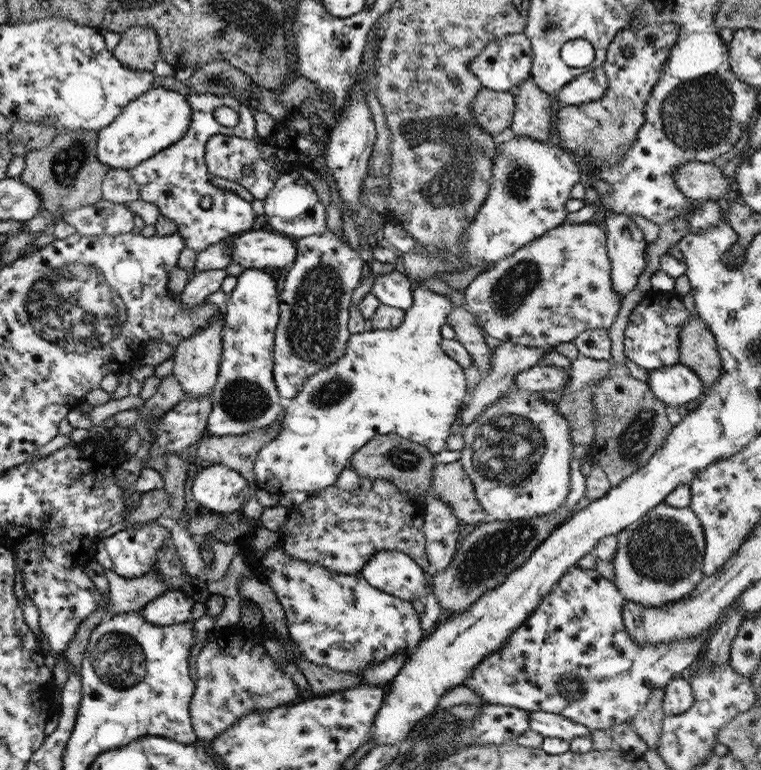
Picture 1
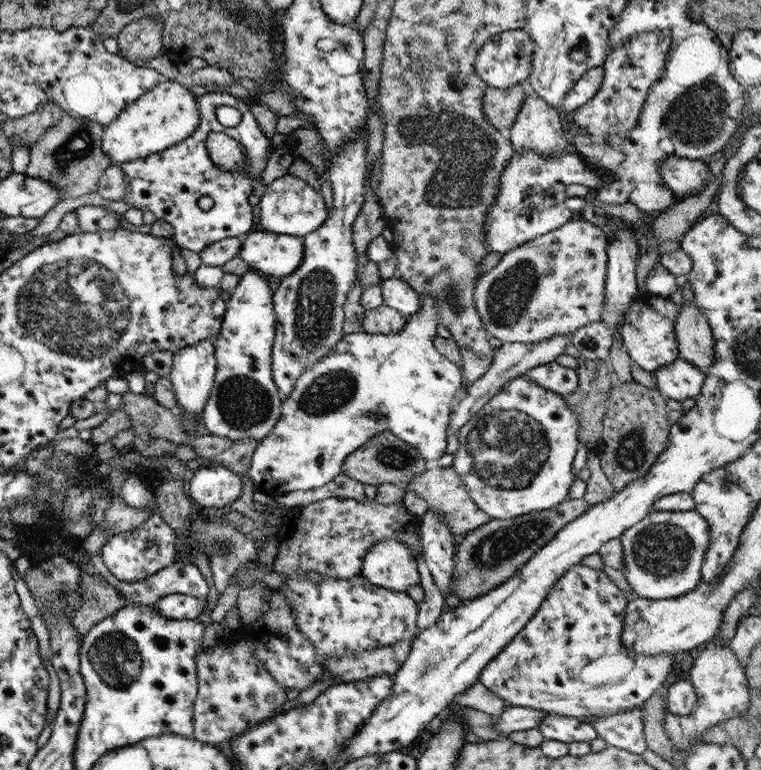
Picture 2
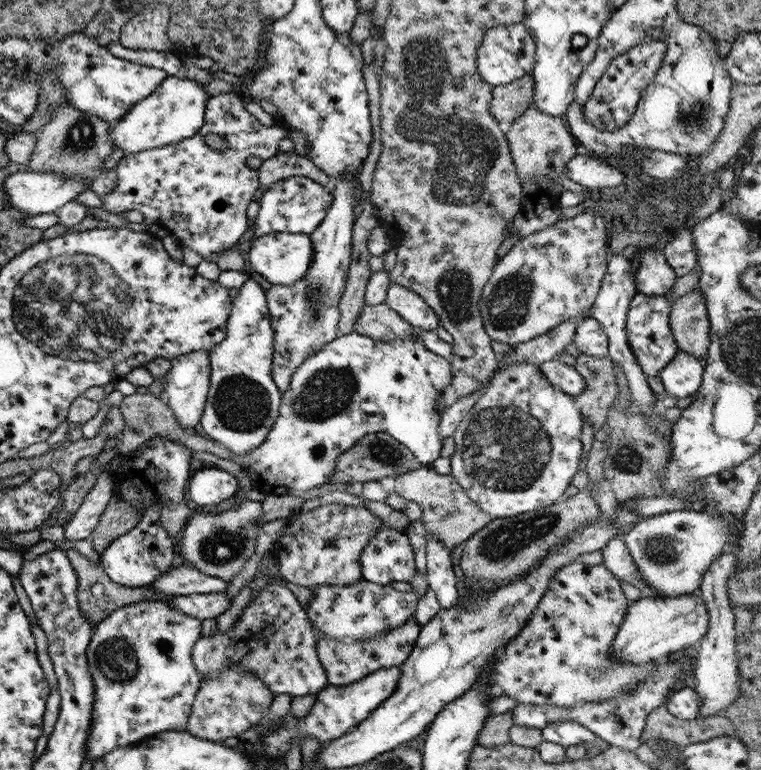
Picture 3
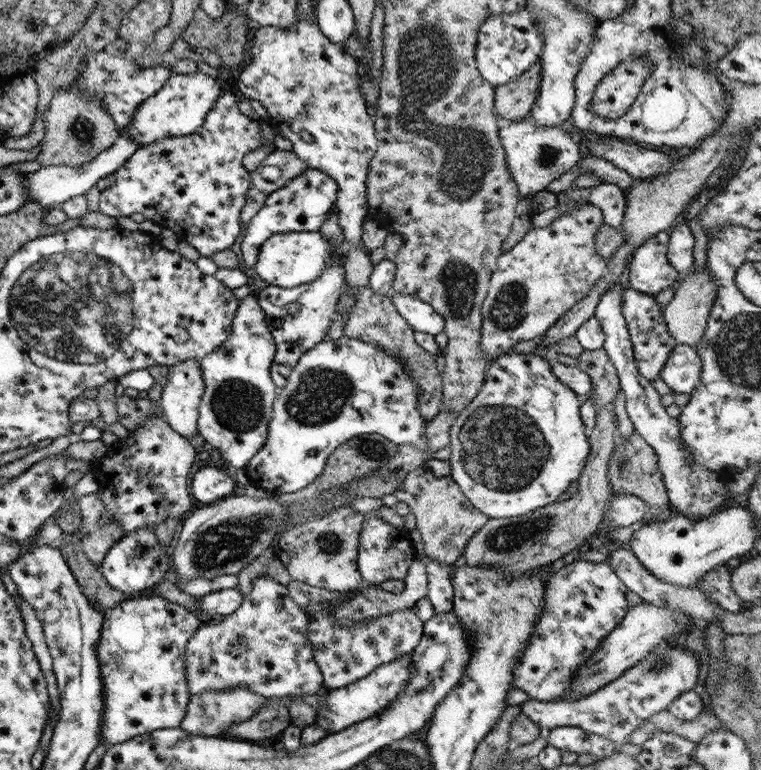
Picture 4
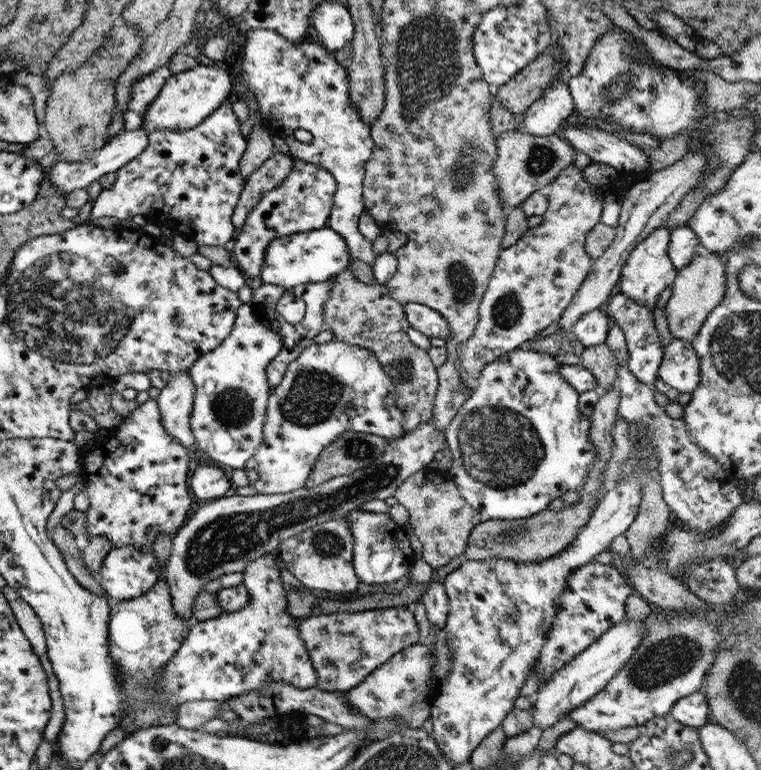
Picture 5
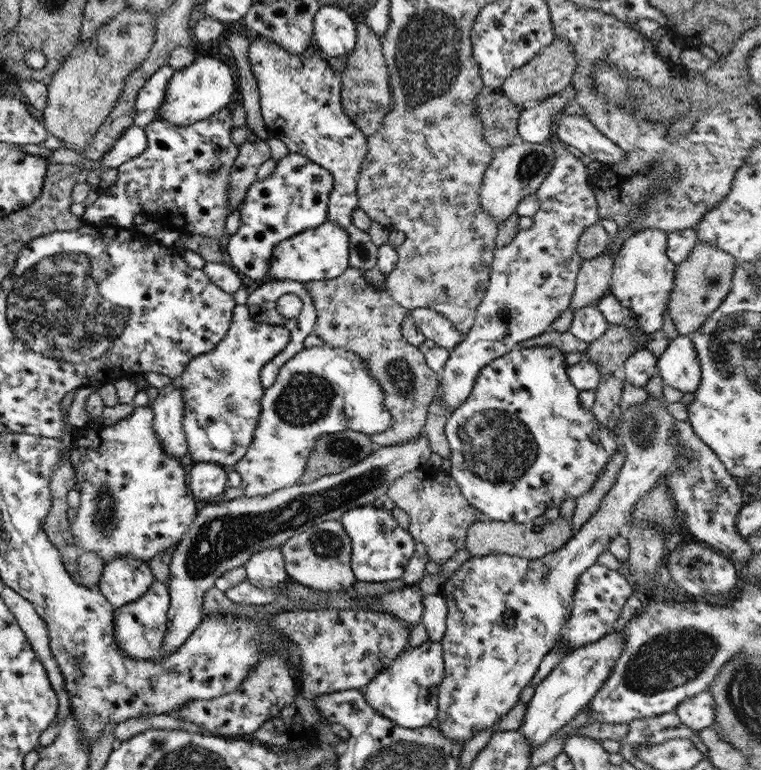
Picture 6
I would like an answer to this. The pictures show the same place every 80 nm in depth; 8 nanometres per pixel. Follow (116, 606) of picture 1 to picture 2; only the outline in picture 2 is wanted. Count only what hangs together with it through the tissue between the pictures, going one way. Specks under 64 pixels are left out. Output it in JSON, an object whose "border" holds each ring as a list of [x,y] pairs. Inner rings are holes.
{"border":[[[81,549],[81,556],[88,557],[90,559],[91,565],[97,574],[100,574],[107,584],[114,586],[122,598],[126,606],[141,606],[142,604],[149,605],[155,604],[162,596],[167,596],[168,594],[186,594],[187,596],[194,596],[197,600],[205,600],[207,596],[207,583],[205,579],[200,575],[199,570],[194,564],[185,564],[179,561],[171,563],[169,566],[158,570],[155,574],[151,576],[146,576],[143,580],[136,580],[133,582],[123,582],[117,577],[114,577],[109,569],[101,562],[101,557],[99,554],[90,554]]]}

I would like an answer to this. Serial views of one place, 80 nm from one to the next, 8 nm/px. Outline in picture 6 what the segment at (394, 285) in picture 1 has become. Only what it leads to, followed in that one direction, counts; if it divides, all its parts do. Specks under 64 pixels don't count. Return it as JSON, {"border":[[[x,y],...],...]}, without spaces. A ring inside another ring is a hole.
{"border":[[[412,308],[407,314],[424,338],[432,340],[440,349],[449,352],[463,338],[444,316],[431,309]]]}

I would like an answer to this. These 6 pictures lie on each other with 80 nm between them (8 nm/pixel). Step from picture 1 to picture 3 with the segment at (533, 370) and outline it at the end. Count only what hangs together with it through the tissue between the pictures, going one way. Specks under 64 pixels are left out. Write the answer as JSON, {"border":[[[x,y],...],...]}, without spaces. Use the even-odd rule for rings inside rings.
{"border":[[[555,358],[538,366],[543,379],[551,384],[551,387],[559,388],[559,391],[573,398],[585,390],[584,376],[579,375],[573,367],[562,364]]]}

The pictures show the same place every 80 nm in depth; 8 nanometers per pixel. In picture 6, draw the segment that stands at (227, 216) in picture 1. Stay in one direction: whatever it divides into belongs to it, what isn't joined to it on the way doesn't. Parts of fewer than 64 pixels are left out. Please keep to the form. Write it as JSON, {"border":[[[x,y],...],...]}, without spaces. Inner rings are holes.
{"border":[[[223,107],[219,109],[215,114],[208,116],[206,119],[198,120],[193,124],[189,124],[187,126],[177,126],[175,124],[171,124],[170,122],[165,122],[164,120],[153,120],[149,124],[146,124],[142,129],[146,134],[146,147],[141,154],[135,156],[131,160],[127,160],[127,162],[121,164],[116,170],[116,179],[113,185],[109,185],[106,190],[101,191],[96,200],[91,203],[89,207],[87,207],[79,216],[79,218],[86,224],[99,224],[102,219],[113,218],[115,224],[119,227],[132,228],[132,218],[133,216],[137,216],[137,214],[141,214],[147,218],[147,220],[151,220],[156,222],[161,227],[171,228],[171,230],[175,230],[175,232],[179,232],[179,234],[183,234],[183,236],[187,236],[188,234],[195,234],[198,236],[203,236],[206,240],[212,241],[217,240],[219,236],[223,236],[224,234],[224,224],[226,219],[227,205],[228,204],[228,190],[229,190],[229,169],[231,169],[231,165],[233,165],[233,160],[238,153],[238,146],[231,142],[231,136],[229,135],[229,130],[231,130],[231,112]]]}

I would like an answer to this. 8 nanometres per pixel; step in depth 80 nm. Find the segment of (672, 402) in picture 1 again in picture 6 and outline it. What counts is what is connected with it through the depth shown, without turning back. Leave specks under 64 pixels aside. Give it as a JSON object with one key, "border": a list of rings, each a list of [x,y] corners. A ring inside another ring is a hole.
{"border":[[[677,335],[668,340],[668,345],[657,357],[656,370],[666,386],[679,390],[681,393],[694,393],[700,382],[700,365],[689,336]]]}

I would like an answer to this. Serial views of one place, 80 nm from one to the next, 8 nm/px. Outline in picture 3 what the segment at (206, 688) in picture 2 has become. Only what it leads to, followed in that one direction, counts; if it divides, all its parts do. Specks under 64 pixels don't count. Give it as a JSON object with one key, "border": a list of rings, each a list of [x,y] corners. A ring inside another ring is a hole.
{"border":[[[229,663],[224,671],[203,679],[195,693],[186,722],[186,731],[197,738],[219,742],[236,741],[245,730],[257,724],[271,706],[274,694],[261,679]]]}

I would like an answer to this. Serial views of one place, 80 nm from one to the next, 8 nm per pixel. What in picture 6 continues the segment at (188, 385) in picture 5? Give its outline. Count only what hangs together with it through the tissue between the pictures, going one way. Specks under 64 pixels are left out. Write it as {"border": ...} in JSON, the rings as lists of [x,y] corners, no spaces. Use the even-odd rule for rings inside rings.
{"border":[[[167,384],[149,406],[153,410],[153,434],[164,453],[172,459],[179,459],[188,452],[183,434],[183,390],[175,384]]]}

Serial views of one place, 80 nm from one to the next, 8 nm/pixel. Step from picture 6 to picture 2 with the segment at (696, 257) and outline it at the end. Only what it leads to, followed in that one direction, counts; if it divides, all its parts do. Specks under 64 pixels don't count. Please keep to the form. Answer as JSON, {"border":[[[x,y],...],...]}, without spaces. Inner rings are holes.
{"border":[[[694,302],[680,305],[675,319],[674,335],[678,346],[678,358],[686,360],[701,373],[713,365],[715,359],[713,337],[706,318],[698,311]]]}

